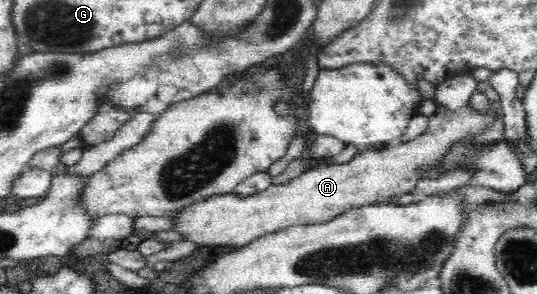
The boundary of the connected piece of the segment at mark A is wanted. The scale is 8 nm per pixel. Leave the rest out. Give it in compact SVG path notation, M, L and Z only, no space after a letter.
M492 105L487 112L474 110L470 106L464 106L452 110L440 109L430 116L427 129L416 138L396 144L396 147L384 146L384 151L375 149L361 150L348 163L330 164L329 166L316 166L295 177L286 184L272 184L268 189L254 193L254 195L236 195L227 193L228 197L212 197L212 201L204 201L204 205L196 205L196 209L188 209L188 213L175 213L176 217L168 217L174 220L173 230L183 236L184 240L190 240L196 245L207 246L232 246L235 249L252 243L260 237L268 234L282 232L284 229L296 226L312 225L312 223L324 223L346 213L348 210L358 208L368 203L382 203L382 199L398 199L398 195L410 193L414 185L426 177L422 177L422 169L436 167L438 163L444 163L444 155L452 149L454 143L458 143L464 137L478 135L486 129L486 125L494 123L498 107Z

